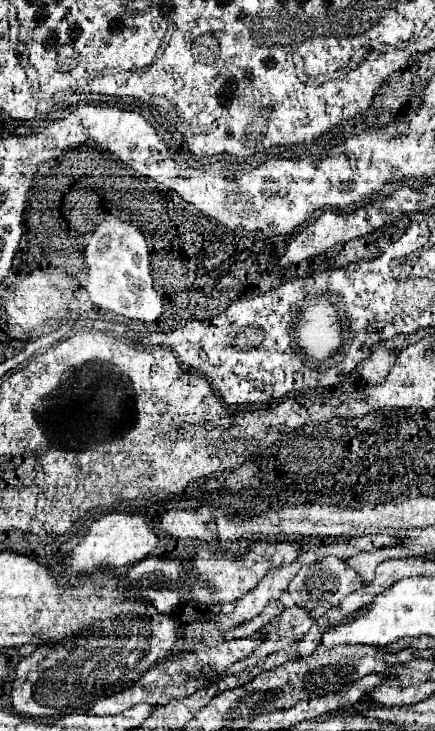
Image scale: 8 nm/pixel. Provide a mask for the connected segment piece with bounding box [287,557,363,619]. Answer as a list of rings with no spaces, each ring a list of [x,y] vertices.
[[[325,557],[323,561],[317,561],[309,567],[299,569],[299,573],[289,583],[289,595],[297,605],[303,605],[313,613],[315,619],[319,619],[327,609],[339,605],[349,593],[357,591],[363,585],[363,579],[339,557]]]

